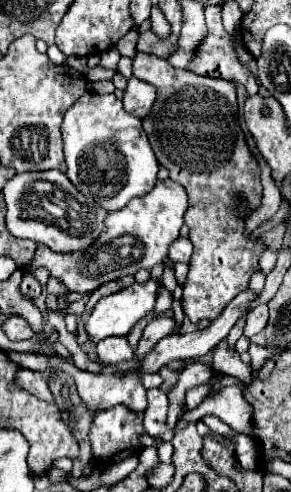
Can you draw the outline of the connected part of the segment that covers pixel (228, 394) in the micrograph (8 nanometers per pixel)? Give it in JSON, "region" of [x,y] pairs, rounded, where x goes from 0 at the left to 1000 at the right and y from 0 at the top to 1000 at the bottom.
{"region":[[[770,787],[763,795],[749,795],[735,807],[708,807],[687,827],[667,833],[646,833],[632,839],[601,870],[598,880],[636,872],[649,862],[674,860],[691,854],[694,843],[742,843],[749,852],[763,852],[777,864],[790,864],[804,876],[818,880],[845,880],[859,876],[859,856],[866,856],[866,831],[859,823],[838,815],[825,787]]]}

